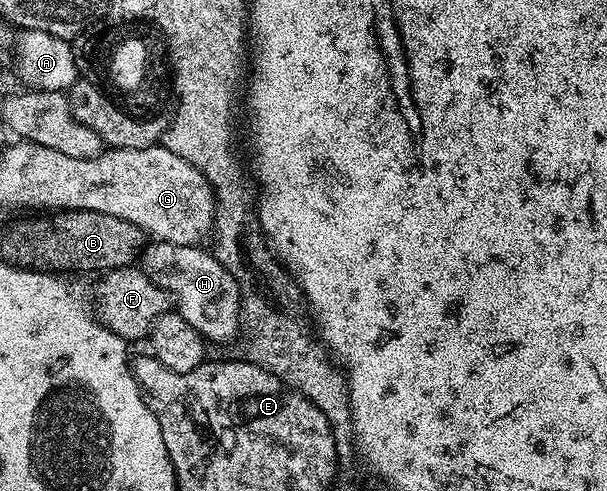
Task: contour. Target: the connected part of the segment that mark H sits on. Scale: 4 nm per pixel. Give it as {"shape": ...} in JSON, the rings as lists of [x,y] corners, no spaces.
{"shape":[[[154,240],[144,246],[139,261],[146,275],[175,302],[180,313],[195,331],[199,331],[206,342],[229,341],[243,325],[241,316],[241,292],[235,279],[219,263],[219,259],[205,247],[176,245]]]}

